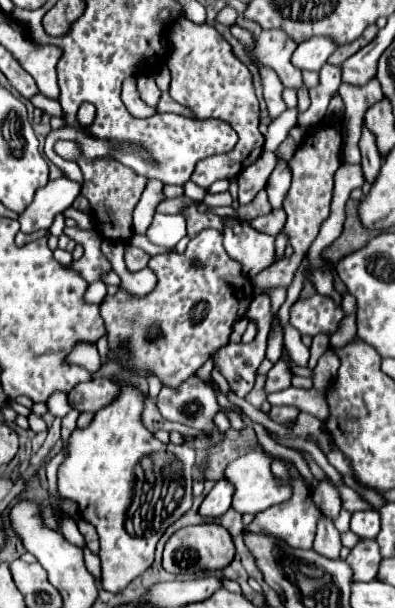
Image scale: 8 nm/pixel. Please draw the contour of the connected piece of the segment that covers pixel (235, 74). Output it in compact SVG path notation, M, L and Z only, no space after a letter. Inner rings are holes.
M183 18L174 24L170 31L170 55L168 55L168 71L170 71L170 97L192 111L200 111L202 119L214 117L229 123L238 133L238 143L230 153L214 155L199 161L190 180L200 187L210 187L218 179L236 179L242 169L252 165L264 149L264 137L258 131L260 113L258 99L254 95L252 77L246 65L242 65L228 45L228 41L218 33L212 25L200 26Z

